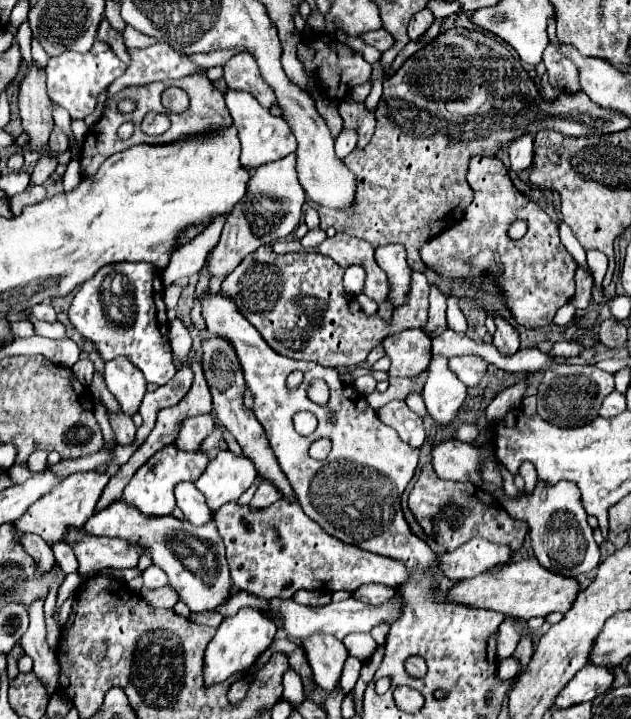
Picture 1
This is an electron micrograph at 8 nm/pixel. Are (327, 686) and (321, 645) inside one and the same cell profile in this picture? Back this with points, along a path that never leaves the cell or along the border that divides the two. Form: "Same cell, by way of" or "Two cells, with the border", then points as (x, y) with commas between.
Same cell, by way of (320, 669)

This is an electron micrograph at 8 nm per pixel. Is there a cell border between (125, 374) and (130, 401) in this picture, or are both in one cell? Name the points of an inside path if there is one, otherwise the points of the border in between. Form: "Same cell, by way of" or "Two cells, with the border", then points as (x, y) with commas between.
Same cell, by way of (130, 396)

